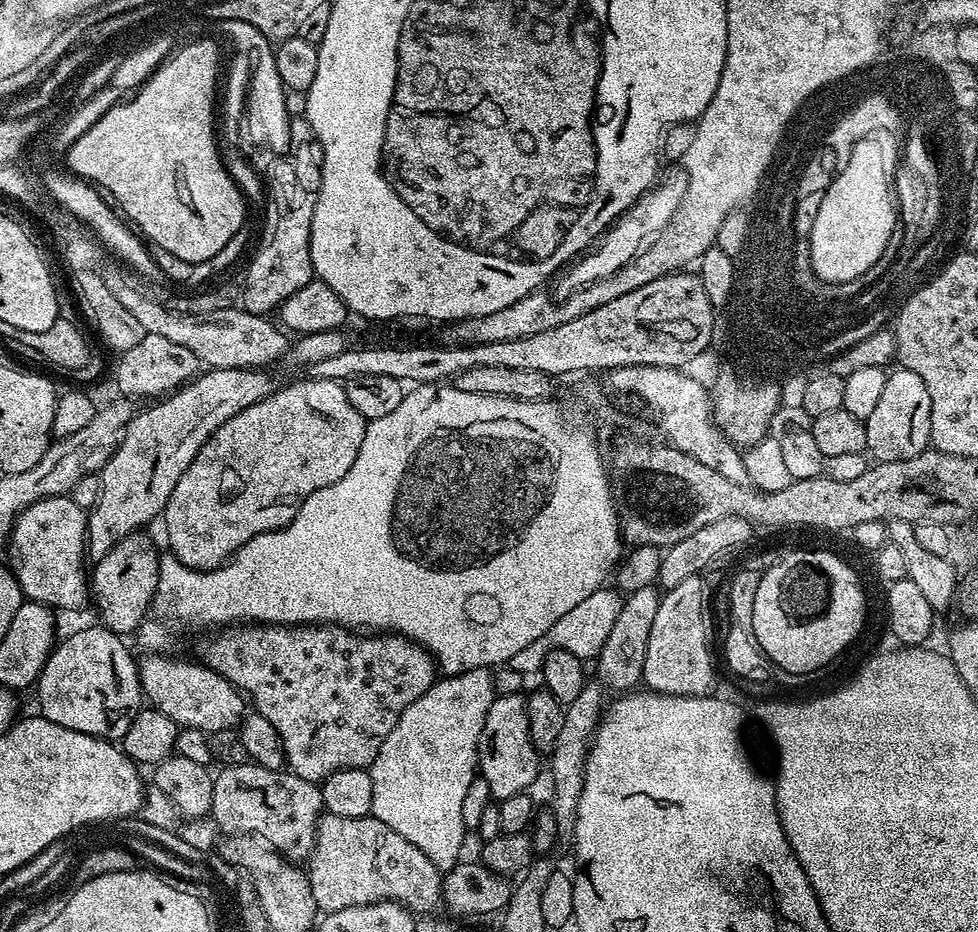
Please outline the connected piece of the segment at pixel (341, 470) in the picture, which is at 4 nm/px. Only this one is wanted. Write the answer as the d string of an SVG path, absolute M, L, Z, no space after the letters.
M297 378L291 384L286 384L274 394L270 394L270 398L262 398L262 402L254 402L254 406L234 414L234 418L226 421L208 439L206 446L202 446L202 450L198 450L194 462L190 462L190 466L186 466L186 474L182 474L182 478L178 478L178 486L174 486L174 494L170 494L170 502L166 502L162 521L164 520L164 532L168 535L168 544L172 547L169 548L171 555L177 556L188 568L194 568L197 572L209 572L211 568L219 568L221 564L232 559L243 544L250 542L250 538L286 527L294 518L294 514L298 514L302 502L306 502L306 498L310 498L310 494L338 482L338 478L343 478L346 470L350 470L350 466L354 466L354 458L358 458L358 450L362 450L365 427L364 416L358 414L358 410L354 410L354 406L350 406L350 398L346 398L344 384L334 380Z

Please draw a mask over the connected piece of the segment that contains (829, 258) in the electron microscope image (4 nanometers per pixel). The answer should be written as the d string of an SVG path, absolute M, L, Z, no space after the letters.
M884 131L874 133L872 136L862 137L853 146L849 161L846 162L845 168L837 172L832 183L824 191L824 197L815 205L816 217L811 217L811 231L808 233L808 250L809 257L812 260L813 270L817 274L817 278L828 284L850 283L852 280L857 280L860 274L866 274L871 267L874 267L880 259L883 258L884 252L893 243L892 231L897 231L898 228L898 212L894 207L894 181L896 178L896 170L898 163L898 141L895 137L888 135Z

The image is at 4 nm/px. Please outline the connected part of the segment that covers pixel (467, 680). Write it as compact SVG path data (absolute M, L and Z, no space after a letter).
M475 668L459 672L453 676L444 674L435 684L422 694L398 718L394 730L386 734L386 742L378 750L370 766L374 782L374 802L371 815L377 816L390 830L398 830L406 842L414 842L430 862L441 870L455 866L461 859L466 829L462 822L462 801L466 798L466 789L478 775L478 753L482 726L486 726L486 710L490 710L498 693L494 676L489 669Z

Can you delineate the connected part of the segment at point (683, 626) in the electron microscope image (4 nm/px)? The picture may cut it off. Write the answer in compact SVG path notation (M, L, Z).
M703 575L691 576L678 582L661 595L654 626L650 626L650 642L646 642L646 662L642 684L645 689L661 692L663 696L706 696L716 684L716 668L708 649L708 596L704 593Z

